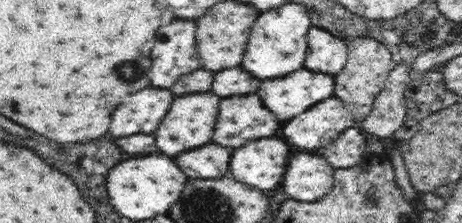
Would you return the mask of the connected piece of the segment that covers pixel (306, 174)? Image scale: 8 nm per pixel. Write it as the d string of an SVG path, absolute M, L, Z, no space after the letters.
M298 153L292 157L282 187L284 191L298 201L316 201L324 197L334 183L334 169L328 165L325 157Z

